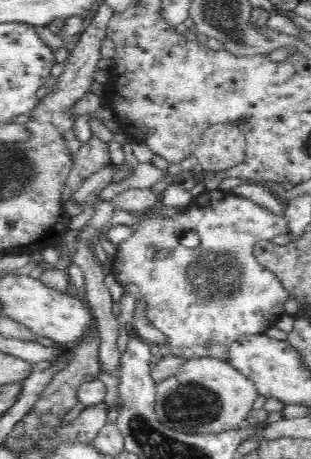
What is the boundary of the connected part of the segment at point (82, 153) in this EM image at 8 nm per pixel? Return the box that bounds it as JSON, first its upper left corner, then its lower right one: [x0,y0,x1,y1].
[61,133,113,203]

